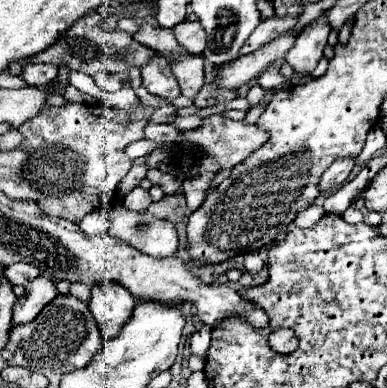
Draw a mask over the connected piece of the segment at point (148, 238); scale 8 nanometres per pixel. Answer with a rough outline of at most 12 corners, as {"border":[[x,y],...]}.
{"border":[[122,204],[110,210],[110,234],[152,258],[178,252],[172,222],[128,226]]}

